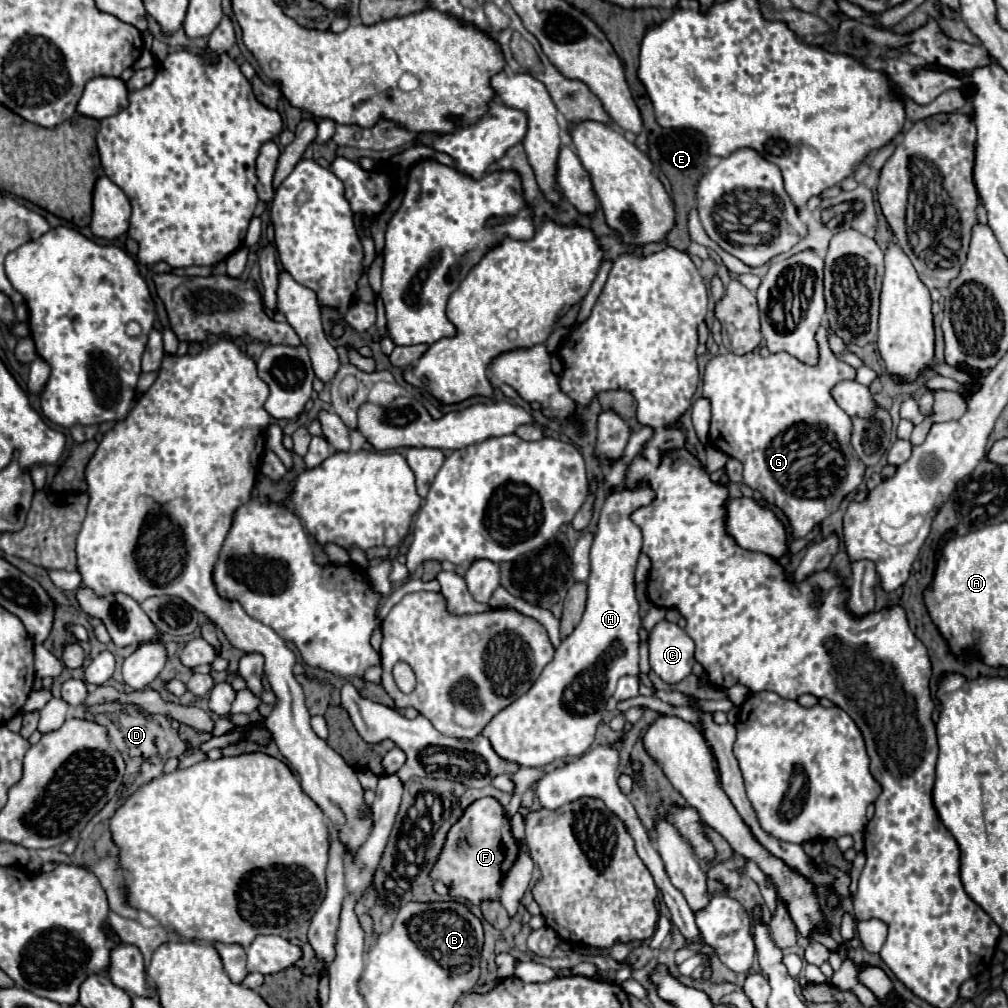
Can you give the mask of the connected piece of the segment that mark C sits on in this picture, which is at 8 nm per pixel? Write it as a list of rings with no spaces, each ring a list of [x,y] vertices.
[[[667,619],[659,621],[649,633],[649,663],[665,683],[679,683],[691,673],[693,649],[691,637]]]

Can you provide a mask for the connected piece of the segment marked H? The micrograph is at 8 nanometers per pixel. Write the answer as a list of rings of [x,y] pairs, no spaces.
[[[641,485],[635,491],[621,489],[619,493],[611,493],[605,499],[599,525],[595,531],[595,541],[591,547],[591,575],[587,579],[589,595],[587,595],[587,609],[583,613],[581,623],[575,627],[575,631],[561,641],[561,645],[555,649],[553,661],[543,669],[539,679],[533,683],[533,687],[515,699],[509,707],[501,709],[483,729],[483,737],[489,739],[493,751],[511,763],[517,763],[521,767],[543,767],[555,759],[565,759],[565,757],[579,757],[583,755],[593,739],[597,725],[603,719],[605,705],[609,697],[615,693],[617,681],[625,675],[639,677],[639,627],[641,627],[641,617],[639,617],[639,603],[635,599],[635,585],[633,585],[633,575],[635,575],[635,563],[641,553],[641,543],[643,535],[641,529],[631,523],[629,515],[637,507],[643,507],[651,503],[653,491],[647,485]]]

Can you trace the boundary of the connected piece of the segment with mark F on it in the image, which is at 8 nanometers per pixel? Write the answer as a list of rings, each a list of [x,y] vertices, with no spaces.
[[[481,797],[467,805],[457,823],[449,829],[445,845],[431,867],[431,879],[443,881],[449,887],[451,897],[463,897],[473,905],[483,901],[497,901],[501,881],[515,865],[519,843],[513,837],[511,821],[505,815],[503,805],[495,797]]]

